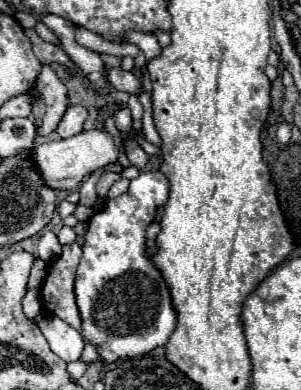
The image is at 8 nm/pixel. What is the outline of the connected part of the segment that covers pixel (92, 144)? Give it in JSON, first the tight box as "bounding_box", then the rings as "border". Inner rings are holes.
{"bounding_box":[30,129,124,191],"border":[[[90,129],[90,131],[78,133],[70,139],[60,139],[60,141],[36,145],[30,151],[30,155],[32,155],[32,161],[36,163],[38,171],[44,175],[44,181],[48,183],[48,187],[74,191],[74,189],[78,189],[82,179],[88,177],[92,171],[102,169],[108,163],[114,163],[120,155],[122,147],[124,145],[118,145],[106,129]]]}

